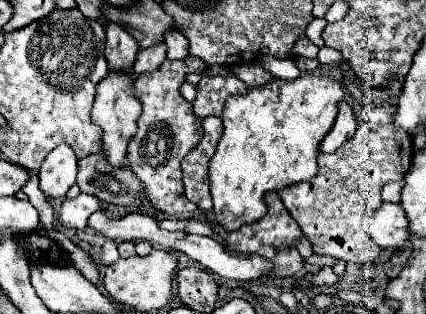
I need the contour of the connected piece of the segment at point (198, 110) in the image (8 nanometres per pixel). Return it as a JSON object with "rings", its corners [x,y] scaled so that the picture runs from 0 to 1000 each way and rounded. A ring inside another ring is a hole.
{"rings":[[[491,220],[467,226],[477,252],[462,264],[462,309],[453,322],[458,373],[519,373],[519,347],[538,303],[575,303],[585,277],[552,239],[495,239]]]}

